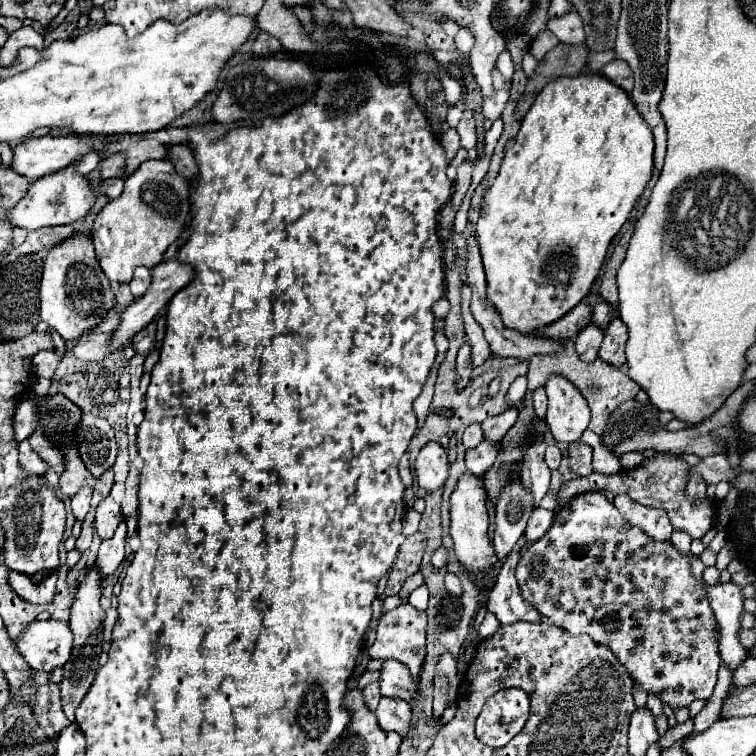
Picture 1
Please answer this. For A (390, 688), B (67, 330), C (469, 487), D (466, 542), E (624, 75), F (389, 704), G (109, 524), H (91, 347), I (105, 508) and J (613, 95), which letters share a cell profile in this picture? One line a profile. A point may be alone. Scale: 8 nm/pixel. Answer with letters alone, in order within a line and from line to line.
A
B
C D
E
F
G I
H
J

